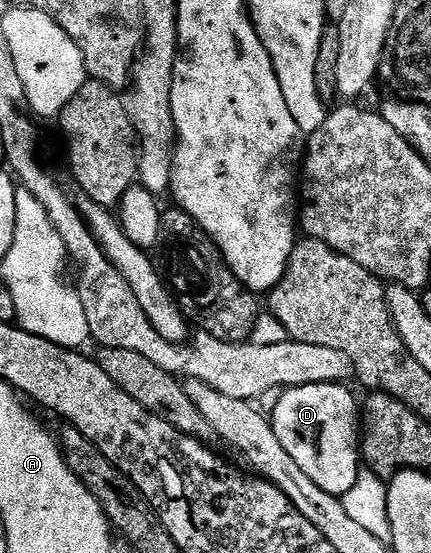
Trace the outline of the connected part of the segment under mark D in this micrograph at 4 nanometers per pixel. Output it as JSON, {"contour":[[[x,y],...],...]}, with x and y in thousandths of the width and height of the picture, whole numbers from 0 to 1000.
{"contour":[[[798,693],[775,696],[703,696],[680,703],[657,705],[645,736],[626,750],[626,759],[654,808],[682,828],[682,837],[747,881],[766,895],[796,901],[800,892],[821,881],[840,846],[840,821],[835,816],[838,770],[831,767],[831,718],[807,705]]]}

